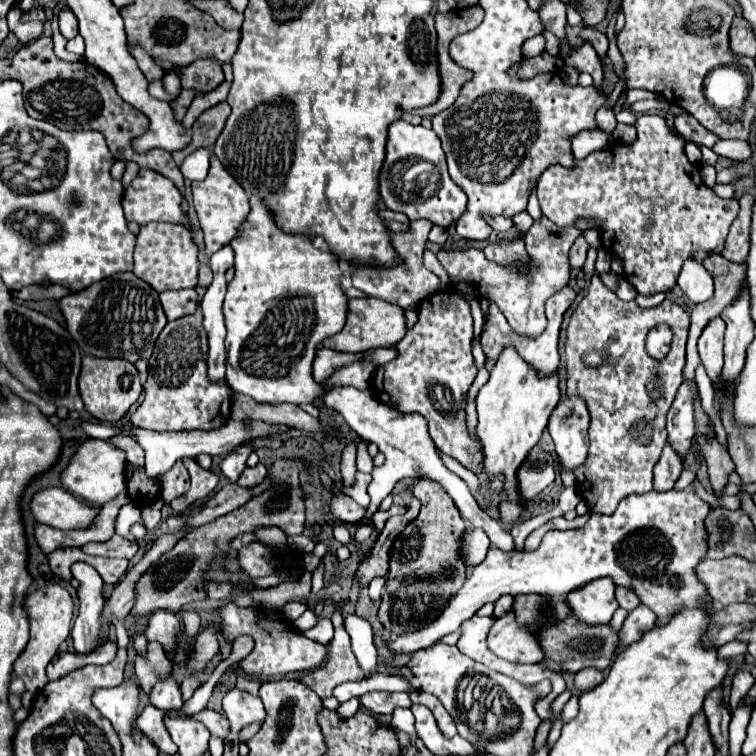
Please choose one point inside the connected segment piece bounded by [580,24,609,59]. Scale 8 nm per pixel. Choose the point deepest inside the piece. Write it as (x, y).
(601, 43)

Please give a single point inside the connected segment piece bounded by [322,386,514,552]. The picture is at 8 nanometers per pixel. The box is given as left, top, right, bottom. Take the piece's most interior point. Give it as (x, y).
(410, 453)

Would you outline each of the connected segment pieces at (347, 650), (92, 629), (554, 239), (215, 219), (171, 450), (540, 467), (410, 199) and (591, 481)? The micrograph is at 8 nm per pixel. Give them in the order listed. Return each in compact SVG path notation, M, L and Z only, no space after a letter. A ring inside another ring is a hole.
M336 604L332 612L332 624L334 624L334 638L328 644L328 660L324 662L324 666L320 666L320 670L310 670L308 674L296 676L296 680L312 688L320 698L332 696L332 690L342 682L364 678L364 672L358 666L356 656L352 654L350 636L344 630L340 604Z
M76 562L72 566L72 574L80 582L80 590L78 590L80 612L72 628L74 650L76 654L90 654L104 640L104 634L102 634L104 600L100 594L104 582L100 574L90 564L84 564L84 562Z
M542 216L542 220L534 222L530 232L526 234L526 250L532 256L530 264L530 274L518 274L514 266L498 266L494 262L488 262L484 254L476 248L470 250L442 250L438 252L440 264L446 268L450 280L454 286L464 290L476 298L486 296L488 302L494 302L510 326L528 338L536 338L544 328L546 328L546 314L544 314L544 302L550 298L554 292L562 290L568 280L570 280L570 262L568 262L568 250L572 242L580 236L576 228L558 228L554 226L548 218Z
M212 156L212 164L206 180L192 182L192 196L194 196L194 208L198 212L200 228L204 232L206 252L214 254L222 246L230 244L230 240L236 236L236 230L244 222L244 214L248 214L248 196L242 190L242 186L224 170L222 162L216 156Z
M228 420L224 426L216 428L216 430L186 430L186 432L154 432L154 430L144 430L144 428L134 428L134 430L126 430L130 432L136 442L144 448L146 452L146 466L144 472L148 474L148 478L154 478L158 474L164 474L166 470L172 468L172 464L180 458L196 458L198 454L206 452L210 456L226 456L228 452L236 450L240 444L256 440L256 438L266 438L272 434L282 434L290 430L290 426L282 426L282 424L268 424L262 420L254 420L254 422L240 422L240 420Z
M534 446L532 454L524 460L524 466L520 466L516 478L520 482L520 494L524 494L524 500L530 502L534 500L548 484L554 482L556 478L556 468L554 468L554 454L544 452L542 448Z
M396 120L388 128L386 158L378 178L378 192L388 210L402 212L410 220L426 218L442 228L454 224L466 210L466 194L448 174L440 138L432 128L424 128L422 124L414 126L406 120Z
M598 274L592 276L592 282L590 282L590 288L588 288L588 294L582 298L582 302L578 304L578 308L574 310L572 314L572 320L570 320L570 326L568 326L568 340L566 340L566 364L568 364L568 394L578 394L586 400L586 404L590 406L590 454L584 462L584 466L578 466L574 472L576 476L576 490L578 494L584 498L584 502L588 504L590 512L598 512L598 514L612 514L616 510L616 506L620 504L620 500L624 500L626 496L630 494L644 494L644 492L650 492L652 490L652 468L654 464L658 462L660 454L662 454L662 448L666 446L666 412L668 408L672 406L674 402L674 396L682 384L682 368L684 368L684 348L686 348L686 338L688 338L688 326L690 326L690 314L678 306L674 300L666 298L660 306L654 306L654 308L648 308L648 310L640 310L640 306L636 306L634 300L630 302L624 302L620 300L608 286L604 286L604 282L600 280ZM658 322L668 322L672 326L672 332L674 332L674 340L672 340L672 348L670 348L670 354L666 356L664 362L654 362L652 358L648 358L646 350L644 350L644 340L646 340L646 334L650 332L650 328L654 328Z

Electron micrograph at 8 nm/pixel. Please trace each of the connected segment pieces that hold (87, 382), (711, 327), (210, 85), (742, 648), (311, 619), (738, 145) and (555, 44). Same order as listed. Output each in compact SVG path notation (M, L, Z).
M84 356L78 386L80 386L80 396L84 400L86 412L90 412L96 420L102 420L102 422L120 422L130 410L130 406L142 394L142 384L140 384L136 366L122 358Z
M714 318L702 332L698 340L698 350L702 358L702 366L706 368L710 380L720 378L720 368L724 364L722 360L722 338L724 338L724 322L722 318Z
M196 60L182 68L180 84L184 90L196 90L196 94L206 94L224 82L222 68L216 60Z
M732 640L732 642L724 644L724 646L720 646L718 654L720 654L720 658L732 658L736 654L746 654L746 644Z
M313 610L305 611L297 620L293 622L295 629L300 632L305 632L317 623L317 617Z
M718 140L712 150L718 154L718 156L726 156L726 158L732 158L736 162L744 162L750 158L752 150L748 146L746 140Z
M544 32L546 38L546 52L552 56L560 56L560 48L562 48L562 40L556 38L552 32Z

